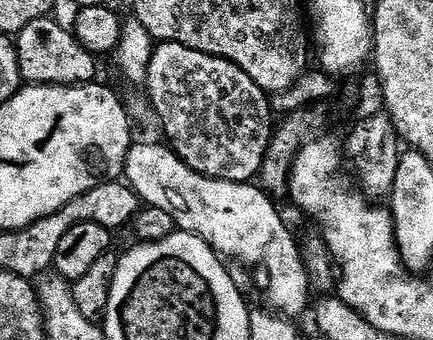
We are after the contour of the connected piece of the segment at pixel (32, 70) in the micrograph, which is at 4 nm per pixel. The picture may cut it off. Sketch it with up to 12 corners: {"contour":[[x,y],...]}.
{"contour":[[54,18],[16,33],[22,81],[80,86],[98,57]]}

